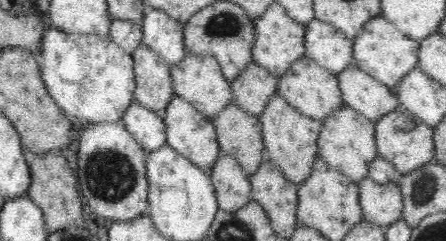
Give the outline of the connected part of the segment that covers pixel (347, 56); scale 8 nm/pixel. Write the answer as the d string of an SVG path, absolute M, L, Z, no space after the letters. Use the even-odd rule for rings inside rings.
M312 19L304 28L303 45L306 56L335 75L353 64L352 40L318 19Z

